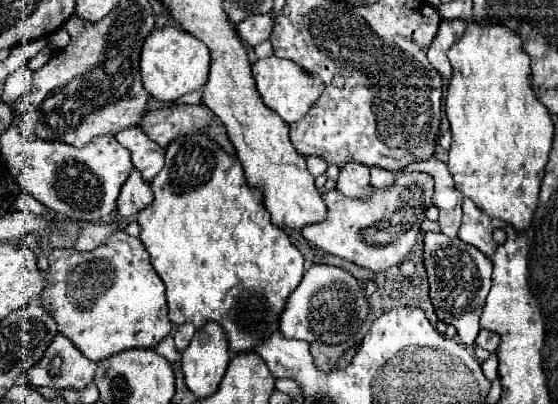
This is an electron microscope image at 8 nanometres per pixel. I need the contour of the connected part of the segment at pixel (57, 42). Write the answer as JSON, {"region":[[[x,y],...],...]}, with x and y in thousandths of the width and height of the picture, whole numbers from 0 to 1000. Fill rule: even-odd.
{"region":[[[104,69],[100,79],[93,79],[93,84],[86,89],[86,109],[90,109],[93,119],[100,119],[100,124],[115,119],[115,114],[122,109],[122,79],[118,79],[115,69]]]}

